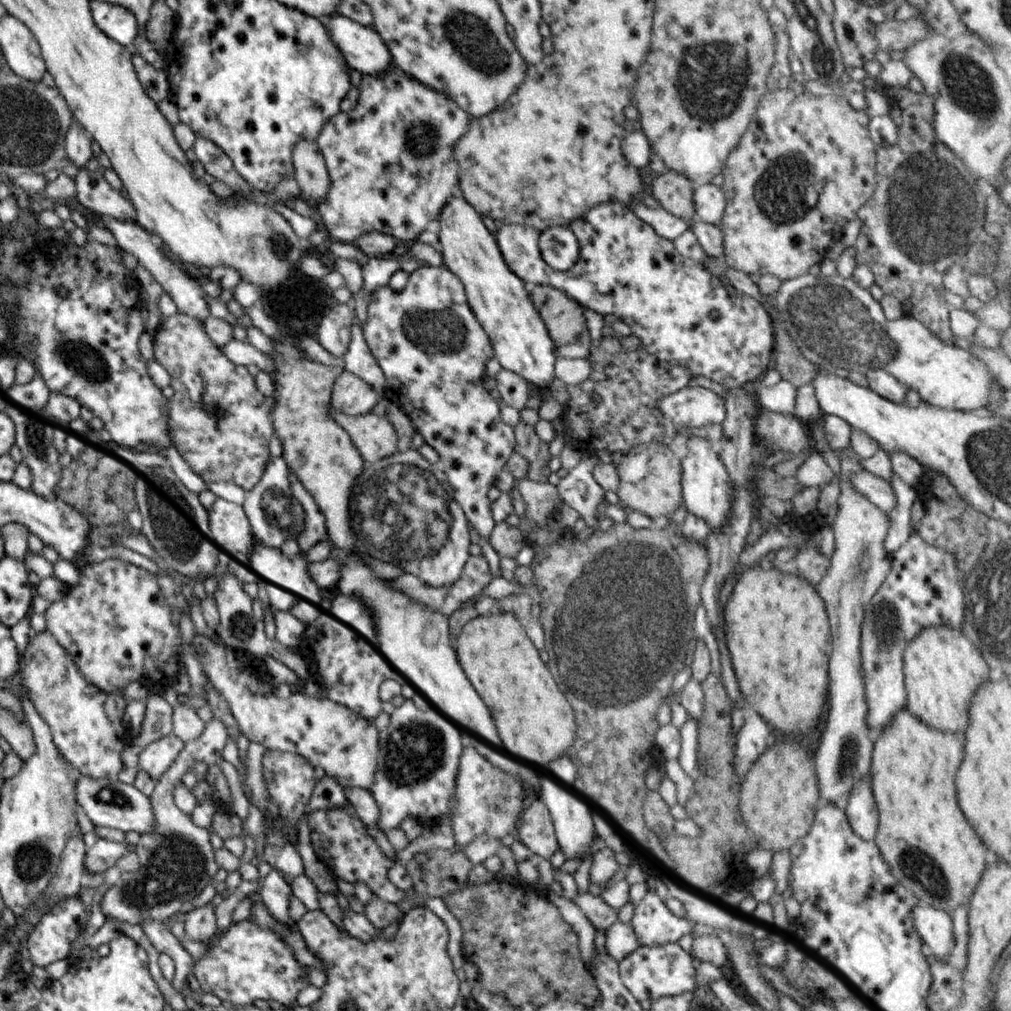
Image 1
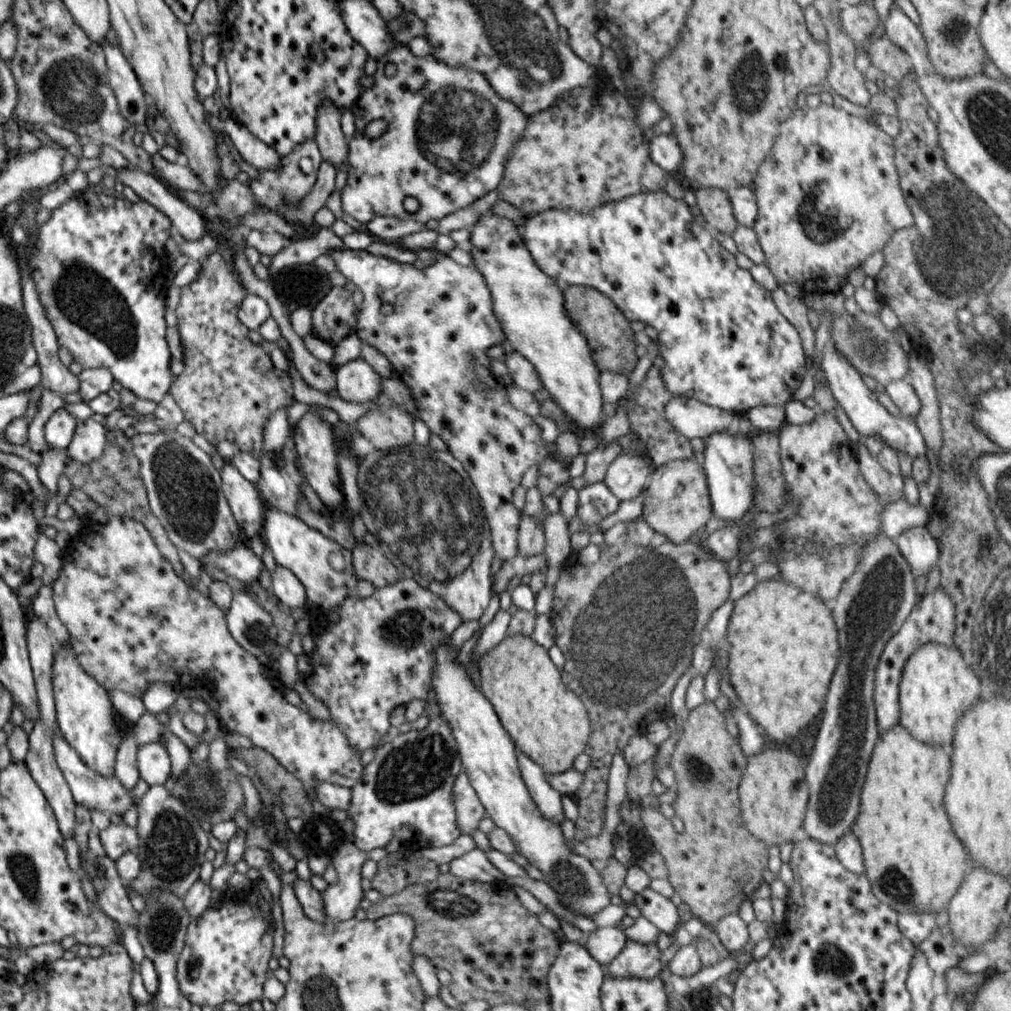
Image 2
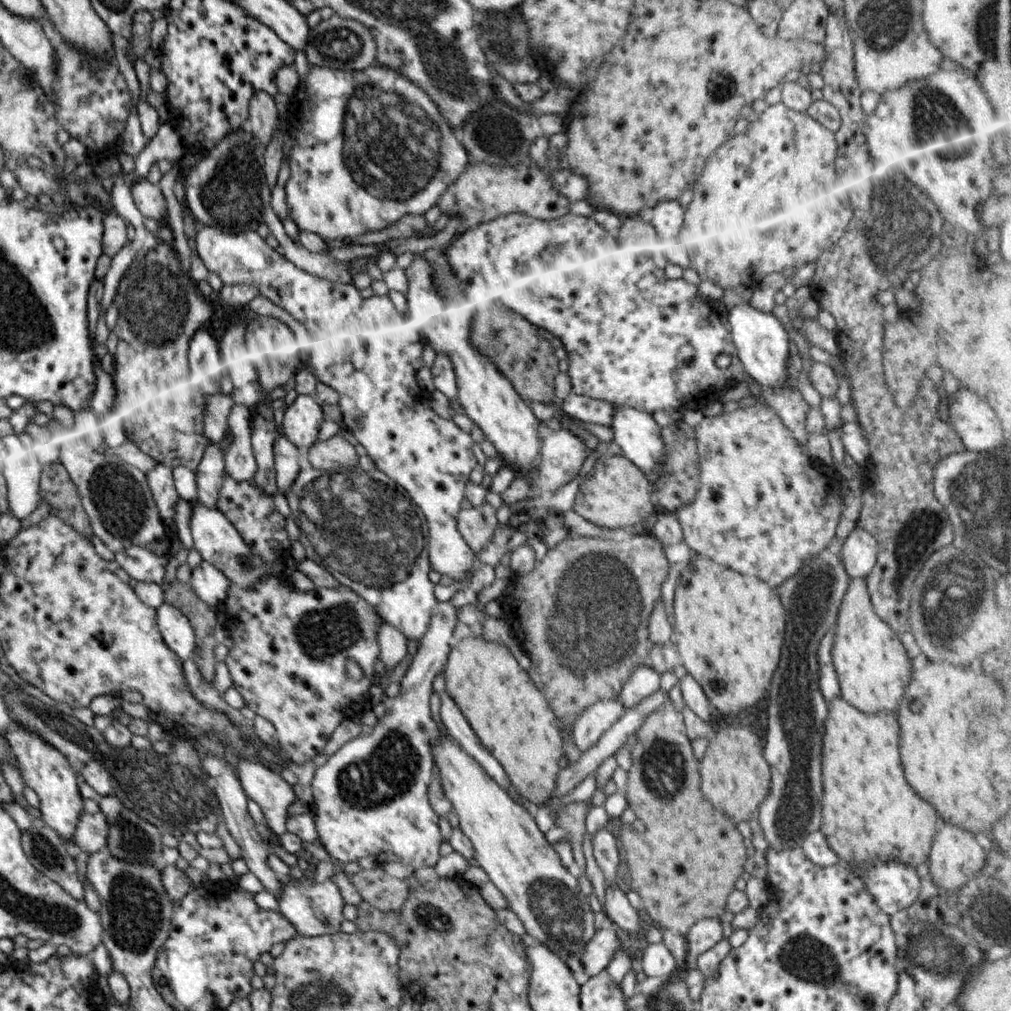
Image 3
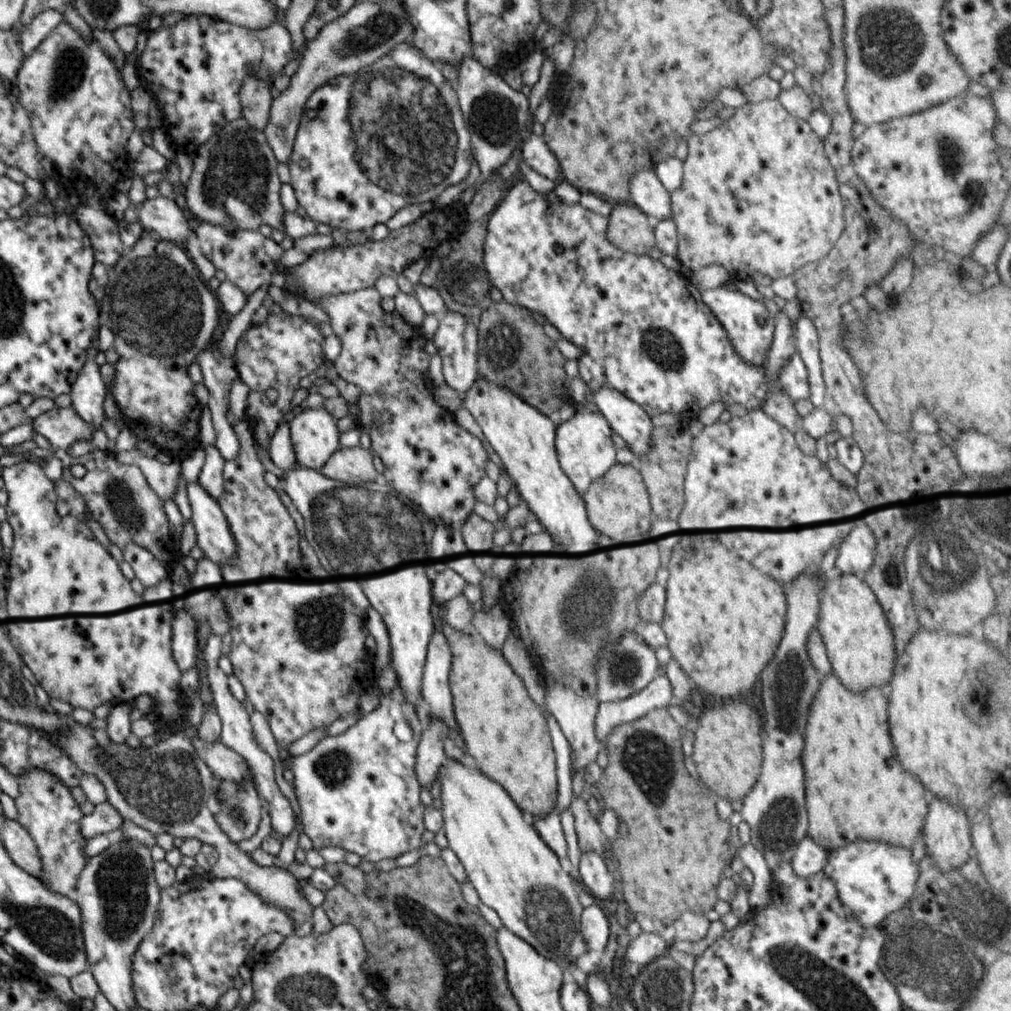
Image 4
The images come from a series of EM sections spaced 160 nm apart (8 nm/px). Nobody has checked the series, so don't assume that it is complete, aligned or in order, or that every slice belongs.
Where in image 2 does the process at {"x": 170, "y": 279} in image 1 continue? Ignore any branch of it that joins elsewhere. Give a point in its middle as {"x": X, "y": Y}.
{"x": 192, "y": 225}

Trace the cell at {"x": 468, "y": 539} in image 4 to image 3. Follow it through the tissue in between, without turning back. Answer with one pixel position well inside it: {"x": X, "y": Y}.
{"x": 477, "y": 525}

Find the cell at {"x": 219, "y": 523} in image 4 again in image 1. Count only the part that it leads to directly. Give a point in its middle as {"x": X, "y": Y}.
{"x": 290, "y": 578}

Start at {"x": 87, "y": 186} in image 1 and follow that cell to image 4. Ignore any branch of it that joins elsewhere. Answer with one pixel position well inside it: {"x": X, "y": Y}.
{"x": 161, "y": 215}

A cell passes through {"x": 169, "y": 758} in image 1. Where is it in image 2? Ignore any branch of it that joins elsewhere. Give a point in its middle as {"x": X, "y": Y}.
{"x": 154, "y": 762}

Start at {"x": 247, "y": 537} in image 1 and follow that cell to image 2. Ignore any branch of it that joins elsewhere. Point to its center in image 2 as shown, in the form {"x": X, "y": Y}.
{"x": 244, "y": 500}

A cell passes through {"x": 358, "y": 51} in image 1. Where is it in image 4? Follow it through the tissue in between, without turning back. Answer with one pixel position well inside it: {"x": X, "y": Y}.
{"x": 106, "y": 8}

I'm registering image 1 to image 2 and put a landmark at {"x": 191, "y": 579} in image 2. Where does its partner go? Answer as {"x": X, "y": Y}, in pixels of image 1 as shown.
{"x": 175, "y": 587}

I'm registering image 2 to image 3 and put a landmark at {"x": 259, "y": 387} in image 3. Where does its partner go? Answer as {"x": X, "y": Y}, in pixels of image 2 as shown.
{"x": 303, "y": 358}

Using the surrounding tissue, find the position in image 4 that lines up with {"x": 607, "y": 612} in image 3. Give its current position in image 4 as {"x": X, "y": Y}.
{"x": 608, "y": 608}

